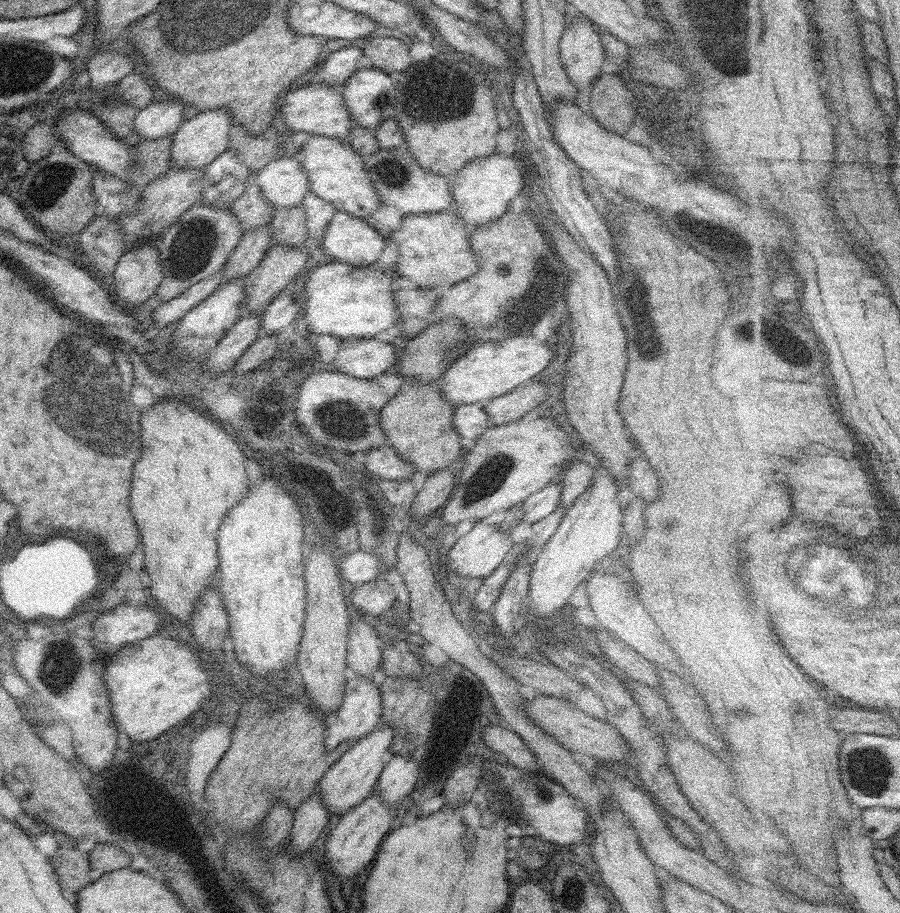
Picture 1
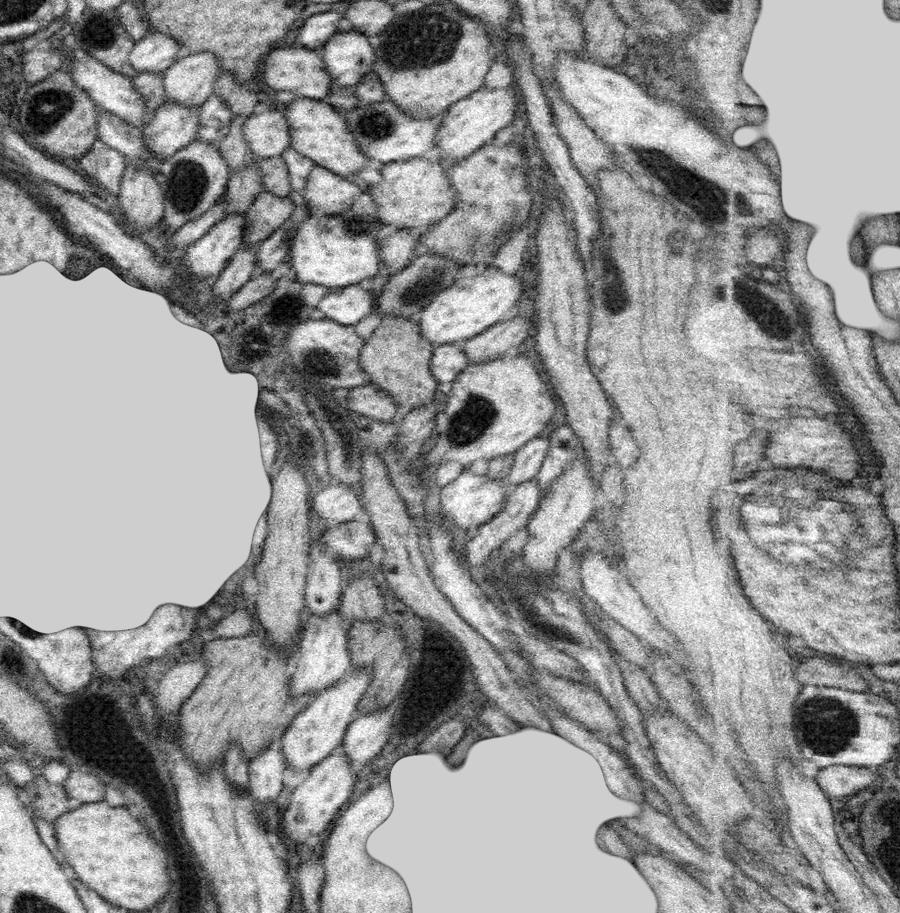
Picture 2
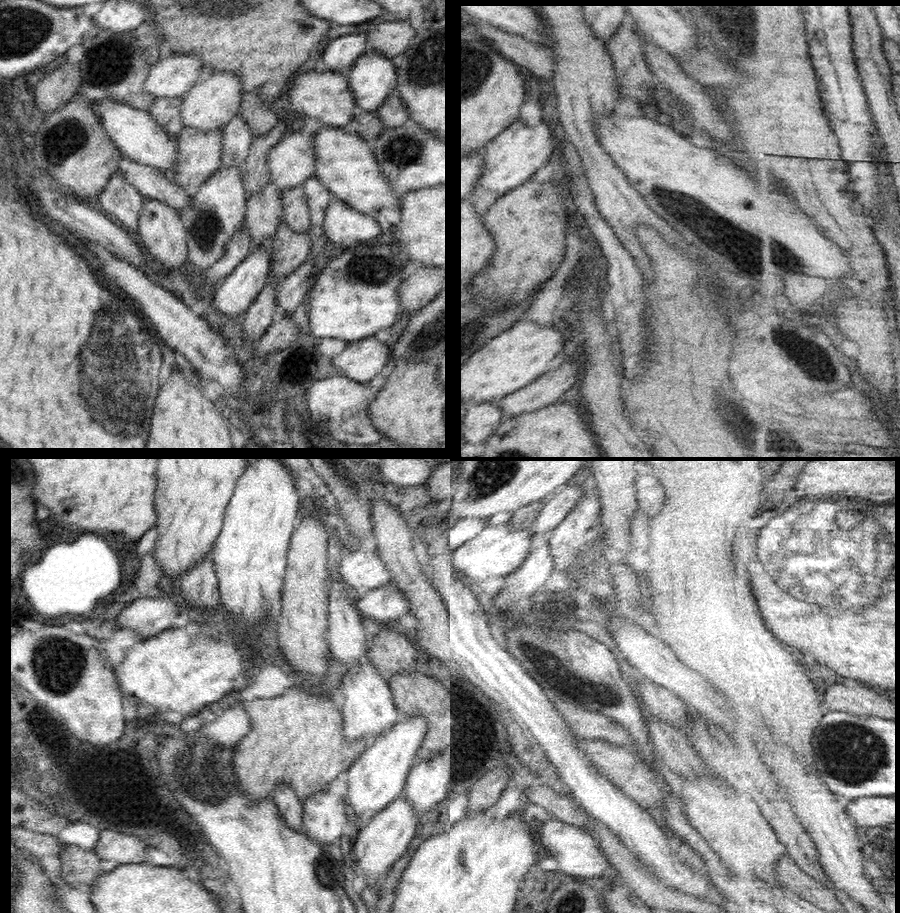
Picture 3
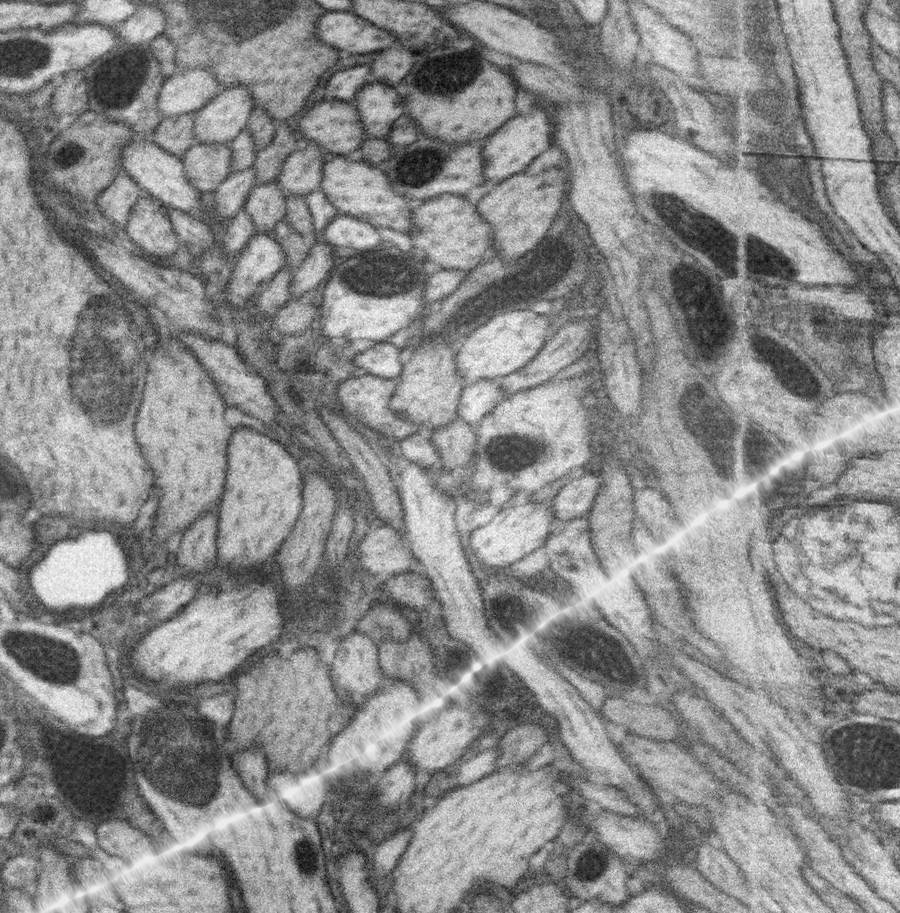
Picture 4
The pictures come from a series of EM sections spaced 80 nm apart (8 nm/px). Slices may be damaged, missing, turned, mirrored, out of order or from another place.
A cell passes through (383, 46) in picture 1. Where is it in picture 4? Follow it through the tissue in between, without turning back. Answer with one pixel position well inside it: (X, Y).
(390, 66)

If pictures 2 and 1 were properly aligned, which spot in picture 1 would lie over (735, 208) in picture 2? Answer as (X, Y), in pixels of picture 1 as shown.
(760, 252)

